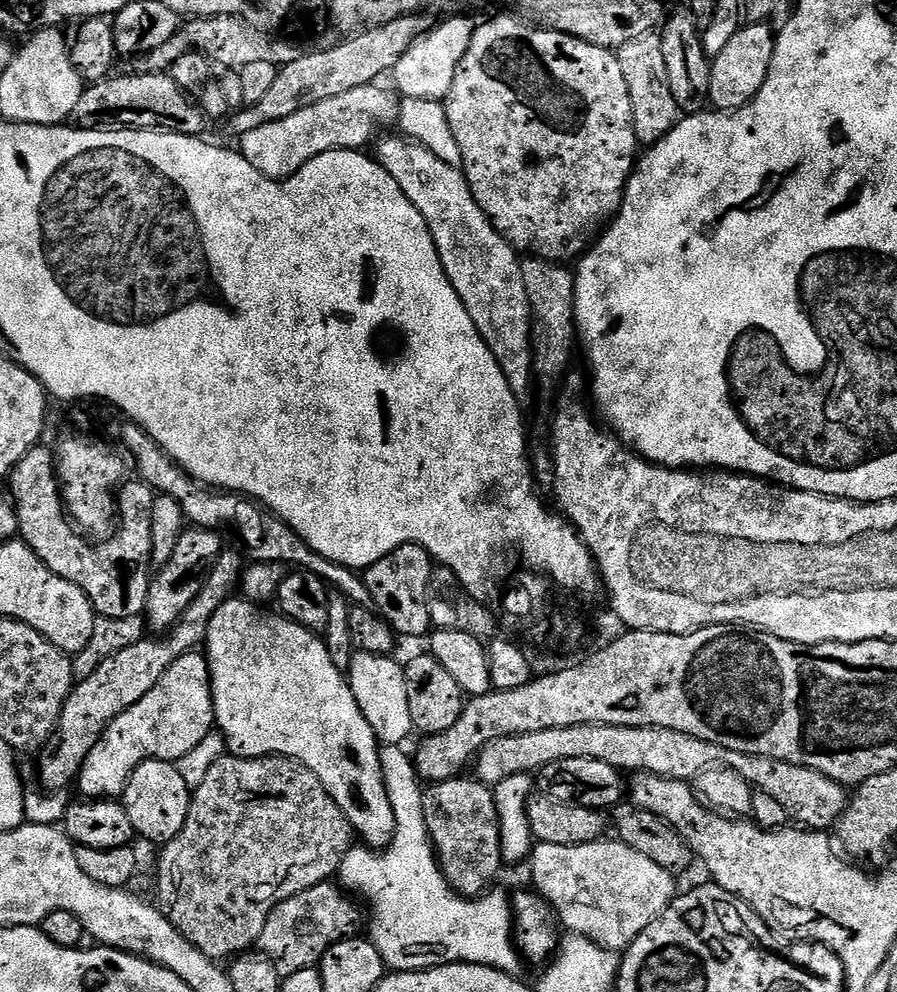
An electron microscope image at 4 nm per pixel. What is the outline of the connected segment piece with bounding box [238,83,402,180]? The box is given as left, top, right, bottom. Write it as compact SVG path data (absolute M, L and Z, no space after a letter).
M379 83L358 86L358 90L338 94L338 98L314 102L314 106L298 110L298 114L290 114L290 118L266 122L266 126L258 126L258 130L250 130L250 134L239 137L239 151L263 176L286 180L306 166L306 162L318 158L318 154L337 152L339 148L367 149L367 144L371 145L377 139L379 128L395 125L400 119L401 97L391 87L380 87Z

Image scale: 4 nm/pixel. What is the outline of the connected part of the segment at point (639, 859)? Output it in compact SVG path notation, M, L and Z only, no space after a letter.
M605 838L578 846L537 843L532 849L531 864L535 889L551 904L559 923L575 935L585 936L609 950L629 948L634 938L638 938L650 922L657 920L678 895L677 877L673 873L658 866L658 862L650 862L646 854L638 854L638 850L626 846L618 838Z

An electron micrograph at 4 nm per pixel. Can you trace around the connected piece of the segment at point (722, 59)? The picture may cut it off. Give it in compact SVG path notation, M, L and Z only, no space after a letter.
M748 22L738 30L738 34L712 60L708 99L713 109L745 108L758 95L768 77L777 39L777 29L768 22Z

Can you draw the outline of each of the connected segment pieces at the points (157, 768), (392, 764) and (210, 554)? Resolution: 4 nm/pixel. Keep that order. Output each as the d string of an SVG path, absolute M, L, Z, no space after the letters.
M147 760L132 772L122 803L126 814L130 814L136 836L152 841L153 845L163 846L177 836L182 826L186 826L193 795L193 789L189 788L186 778L173 761Z
M384 744L380 750L380 761L382 762L382 772L384 781L388 790L390 804L394 806L394 816L396 818L396 833L393 840L388 844L387 848L374 849L369 846L353 846L346 854L346 858L340 864L338 873L339 881L348 888L351 888L353 893L361 892L362 895L368 896L368 900L372 903L372 933L370 939L373 946L380 951L385 965L392 972L421 972L424 968L435 968L441 964L485 964L491 968L497 968L499 972L515 973L516 967L522 961L521 953L518 951L517 945L514 943L514 917L513 905L497 890L492 890L487 893L486 898L465 898L448 882L448 878L444 873L443 868L438 859L438 853L432 843L432 837L428 835L428 826L424 821L424 797L425 789L422 787L422 781L416 771L416 766L411 755L404 753L405 749L399 744Z
M185 530L182 538L178 540L178 547L174 550L174 555L170 562L164 564L155 573L148 595L148 607L146 609L146 621L152 628L157 628L157 633L164 634L176 627L186 614L188 607L202 594L208 579L214 574L214 568L218 566L218 558L226 550L226 544L219 531L216 530Z

